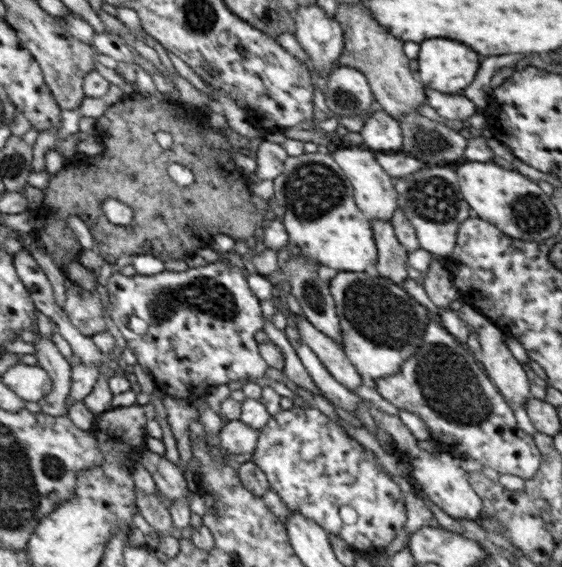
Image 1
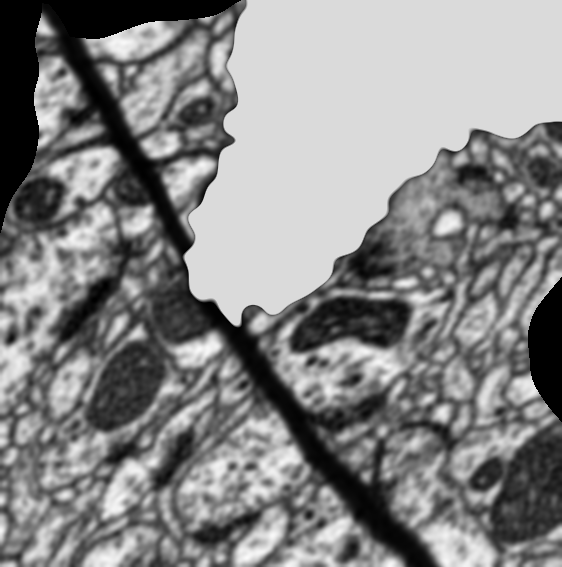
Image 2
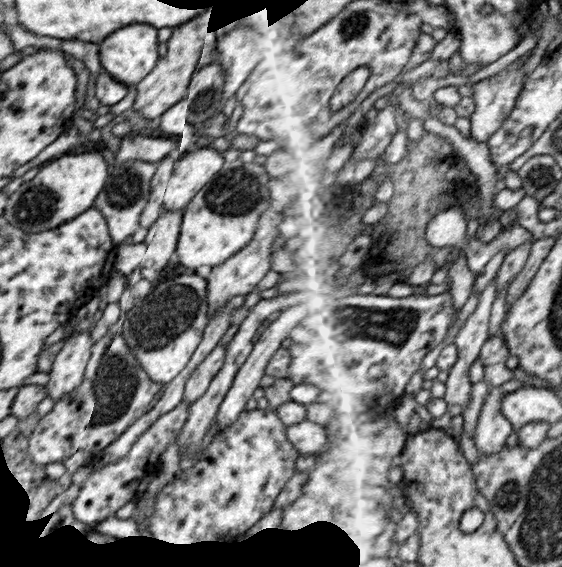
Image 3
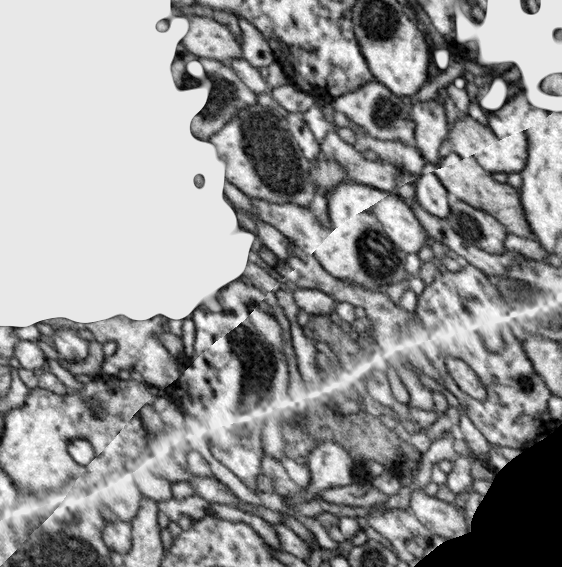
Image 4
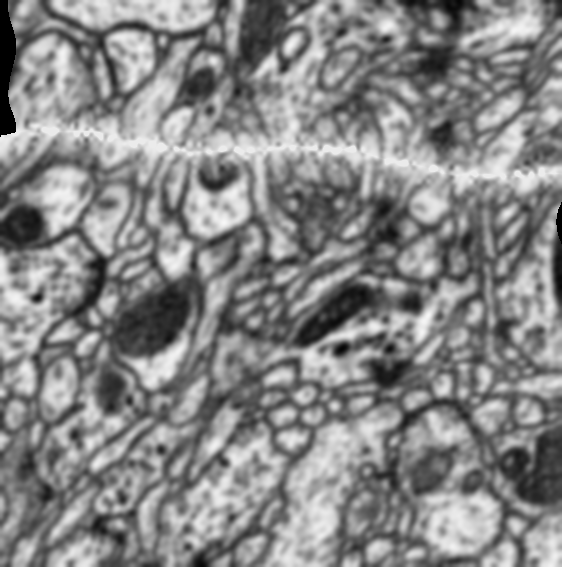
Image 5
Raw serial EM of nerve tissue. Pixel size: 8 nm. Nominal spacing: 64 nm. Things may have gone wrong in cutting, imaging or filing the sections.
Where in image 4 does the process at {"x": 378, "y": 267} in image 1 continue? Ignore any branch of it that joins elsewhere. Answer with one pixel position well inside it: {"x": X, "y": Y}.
{"x": 382, "y": 175}

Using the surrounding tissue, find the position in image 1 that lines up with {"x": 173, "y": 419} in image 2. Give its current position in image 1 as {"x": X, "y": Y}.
{"x": 405, "y": 427}

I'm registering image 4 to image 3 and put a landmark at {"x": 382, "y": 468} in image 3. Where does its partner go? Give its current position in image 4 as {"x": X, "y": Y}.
{"x": 131, "y": 367}

